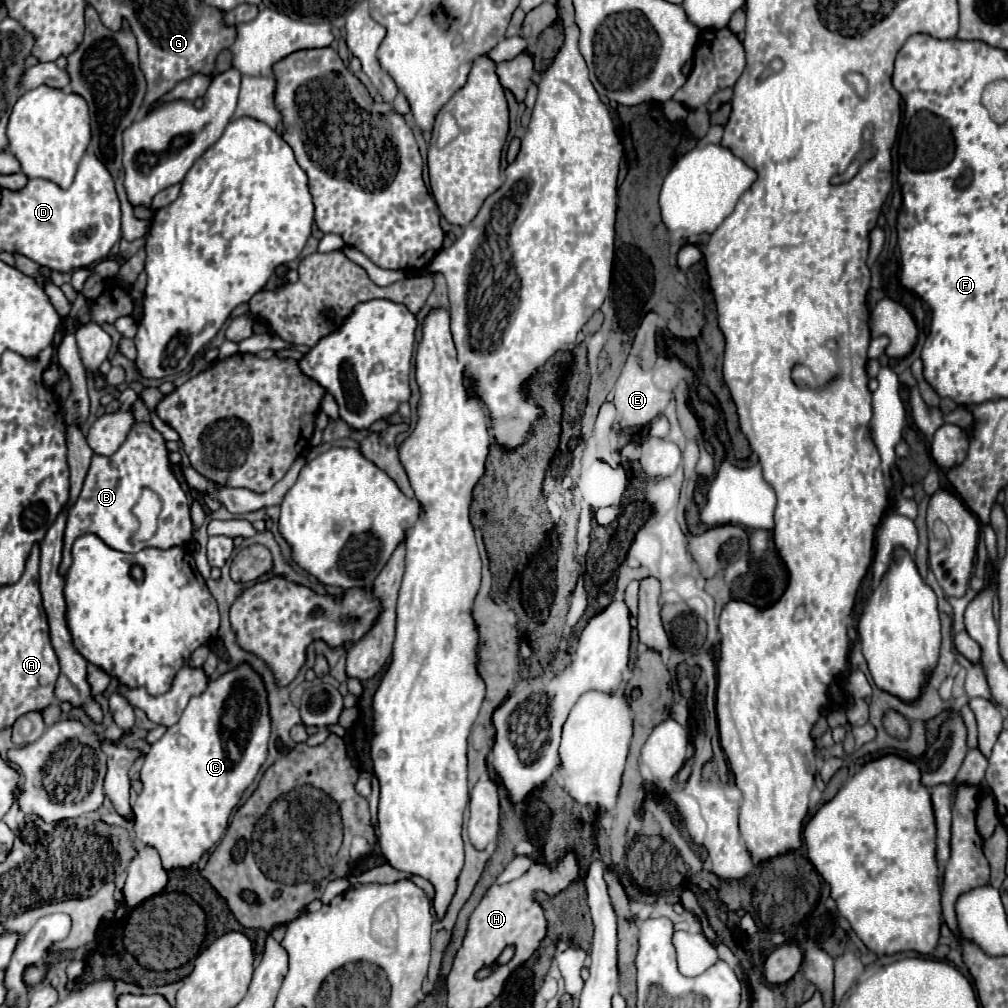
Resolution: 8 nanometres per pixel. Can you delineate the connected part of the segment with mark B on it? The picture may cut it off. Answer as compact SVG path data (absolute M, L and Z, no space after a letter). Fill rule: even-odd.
M135 423L127 441L113 455L109 457L93 455L81 495L69 507L67 513L67 527L63 537L63 559L59 565L61 577L67 573L71 565L71 545L81 533L95 533L111 549L123 553L137 553L147 547L171 549L177 545L185 545L187 541L193 539L193 523L191 523L187 495L181 489L175 475L171 473L165 439L153 425ZM141 487L153 489L161 497L163 509L161 509L157 533L149 541L132 541L133 533L137 531L137 519L131 513L131 509L139 499Z

